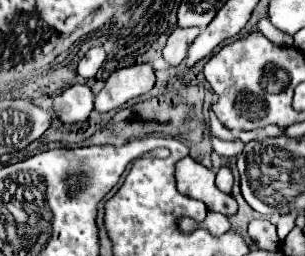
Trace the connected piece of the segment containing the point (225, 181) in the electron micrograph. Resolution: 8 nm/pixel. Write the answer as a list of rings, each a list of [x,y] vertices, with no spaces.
[[[221,167],[217,171],[217,187],[221,191],[225,191],[225,193],[231,193],[231,189],[233,189],[233,173],[231,173],[229,167]]]

